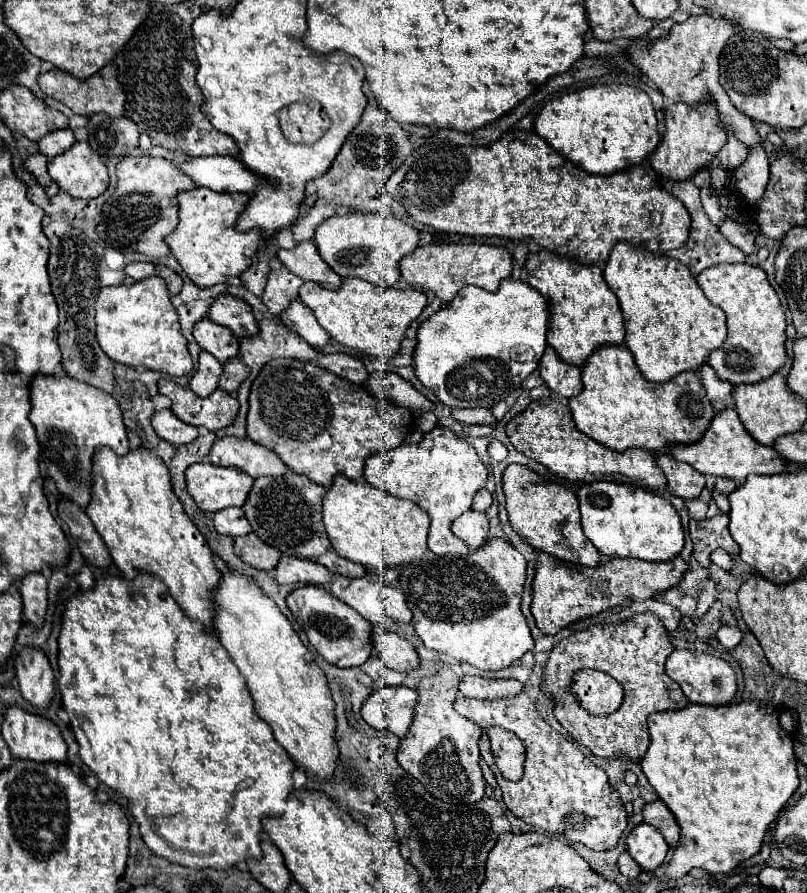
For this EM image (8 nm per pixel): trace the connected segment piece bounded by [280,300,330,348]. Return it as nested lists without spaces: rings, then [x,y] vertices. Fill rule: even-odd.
[[[294,300],[280,314],[280,320],[284,322],[286,328],[290,328],[292,332],[296,332],[300,338],[304,338],[314,348],[322,348],[322,346],[330,344],[328,332],[314,320],[314,314],[300,300]]]

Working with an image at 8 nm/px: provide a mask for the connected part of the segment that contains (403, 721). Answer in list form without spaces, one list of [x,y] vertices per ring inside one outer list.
[[[384,686],[368,696],[362,706],[362,718],[374,728],[402,738],[414,720],[416,702],[418,694],[412,688]]]

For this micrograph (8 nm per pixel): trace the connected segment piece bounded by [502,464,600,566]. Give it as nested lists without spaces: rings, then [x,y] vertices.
[[[510,464],[502,476],[502,490],[506,496],[506,510],[512,528],[536,550],[548,552],[558,556],[558,546],[572,546],[572,556],[576,564],[582,566],[596,566],[600,562],[600,554],[596,546],[584,536],[580,526],[580,510],[578,498],[566,486],[542,478],[540,474],[532,472],[524,464]]]

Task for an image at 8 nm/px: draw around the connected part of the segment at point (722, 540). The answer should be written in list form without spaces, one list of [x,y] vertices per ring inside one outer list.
[[[718,514],[714,518],[704,520],[690,520],[690,536],[694,542],[692,556],[708,568],[710,552],[716,548],[726,550],[732,558],[738,556],[738,544],[732,540],[728,532],[728,514]]]

